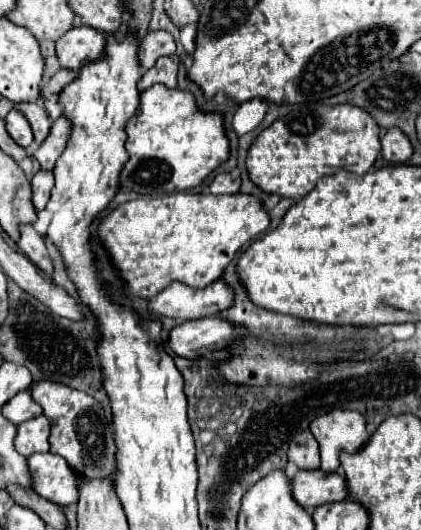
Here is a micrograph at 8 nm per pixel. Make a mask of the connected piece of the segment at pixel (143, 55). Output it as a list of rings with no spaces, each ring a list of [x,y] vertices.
[[[150,31],[140,41],[140,65],[142,65],[142,69],[154,67],[154,63],[160,57],[168,57],[174,53],[176,53],[176,43],[168,31]]]

